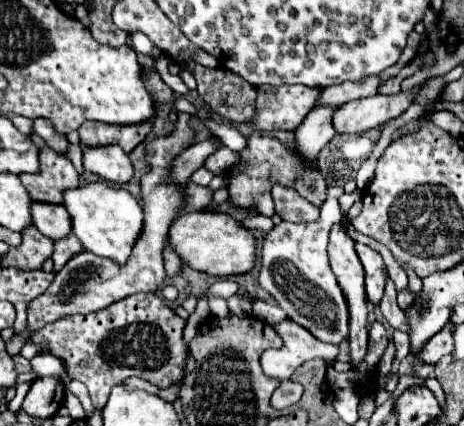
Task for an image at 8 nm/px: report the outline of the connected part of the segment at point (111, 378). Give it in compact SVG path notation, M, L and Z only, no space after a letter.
M147 292L147 294L131 294L131 296L123 298L123 302L113 302L111 306L107 306L99 312L93 312L93 314L77 314L59 319L45 326L43 330L35 332L29 338L29 342L49 346L49 350L45 350L45 352L55 354L57 358L61 358L67 364L71 378L75 378L87 386L93 406L97 410L101 410L107 404L111 388L131 376L143 378L159 388L169 388L183 380L185 364L187 364L187 356L189 356L189 348L183 340L185 324L187 322L183 318L179 318L161 296Z

